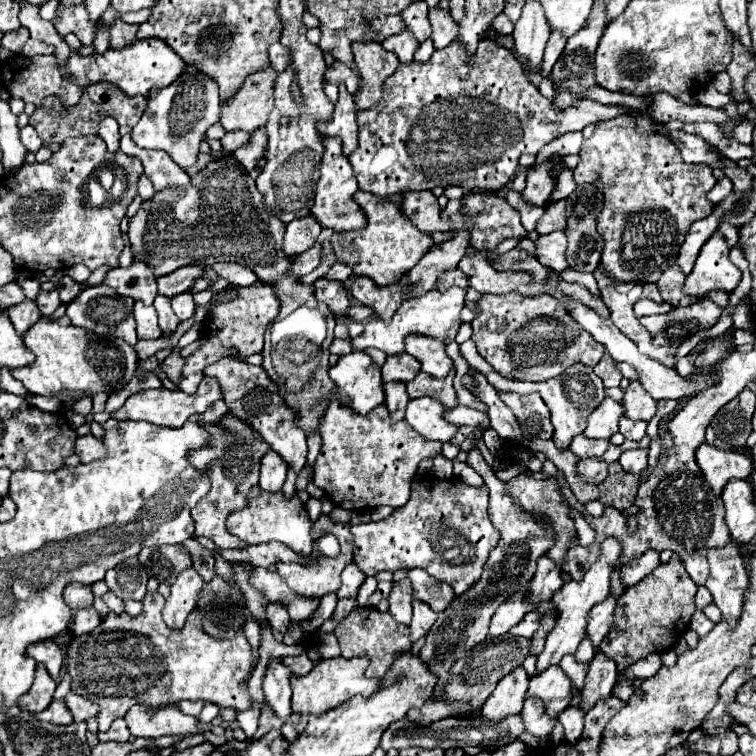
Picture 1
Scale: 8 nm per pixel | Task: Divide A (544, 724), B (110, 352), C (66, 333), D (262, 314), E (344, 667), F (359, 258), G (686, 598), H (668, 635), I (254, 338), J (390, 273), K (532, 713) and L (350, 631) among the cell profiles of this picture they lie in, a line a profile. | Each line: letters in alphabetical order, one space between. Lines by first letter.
A K
B C
D I
E
F J
G H
L

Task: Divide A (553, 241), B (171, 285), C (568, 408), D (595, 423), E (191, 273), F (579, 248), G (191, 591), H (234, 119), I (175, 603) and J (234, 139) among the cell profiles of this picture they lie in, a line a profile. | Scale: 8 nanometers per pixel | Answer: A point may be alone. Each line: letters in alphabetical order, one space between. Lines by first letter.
A
B E
C
D
F
G I
H
J

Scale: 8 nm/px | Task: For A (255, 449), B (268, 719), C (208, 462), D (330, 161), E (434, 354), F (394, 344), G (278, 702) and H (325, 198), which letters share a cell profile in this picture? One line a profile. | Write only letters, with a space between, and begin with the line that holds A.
A C
B
D H
E
F
G

